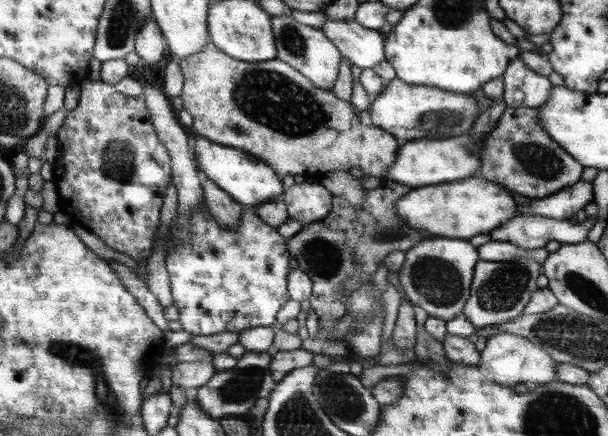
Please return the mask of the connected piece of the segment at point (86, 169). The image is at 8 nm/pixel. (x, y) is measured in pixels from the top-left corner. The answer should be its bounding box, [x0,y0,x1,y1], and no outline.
[52,78,172,262]

